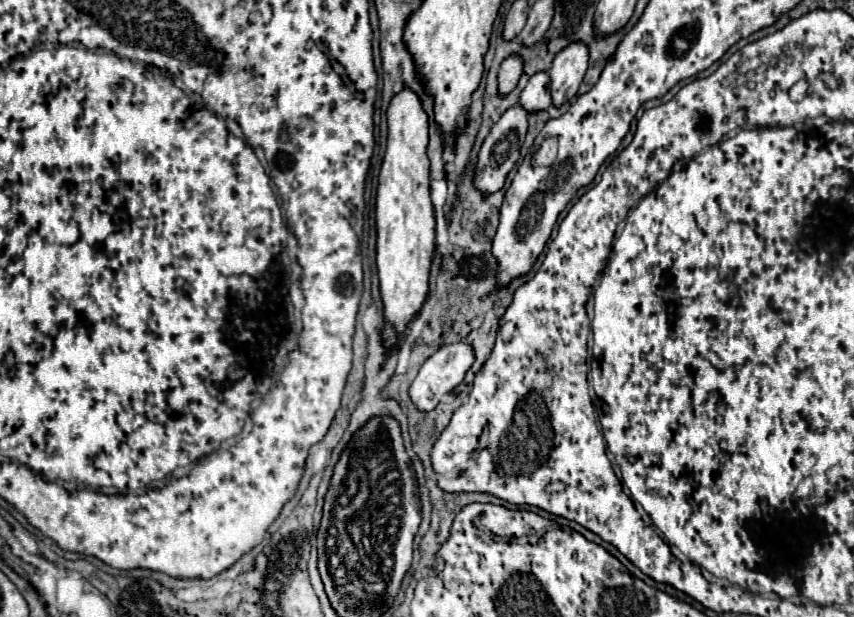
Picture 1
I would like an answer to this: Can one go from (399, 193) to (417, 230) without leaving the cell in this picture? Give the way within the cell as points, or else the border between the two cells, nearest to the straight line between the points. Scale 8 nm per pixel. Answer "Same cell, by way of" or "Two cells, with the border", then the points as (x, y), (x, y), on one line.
Same cell, by way of (412, 222)

